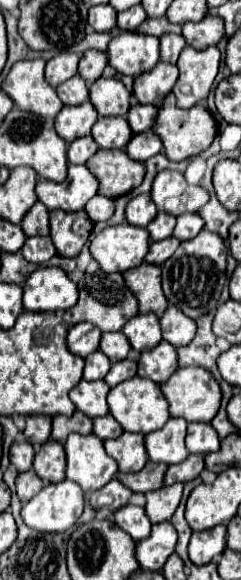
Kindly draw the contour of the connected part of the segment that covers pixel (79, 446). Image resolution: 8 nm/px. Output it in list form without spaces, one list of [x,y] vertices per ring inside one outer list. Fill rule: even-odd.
[[[69,434],[65,440],[67,478],[77,482],[85,492],[103,488],[117,472],[117,462],[107,456],[103,440],[93,434]]]

